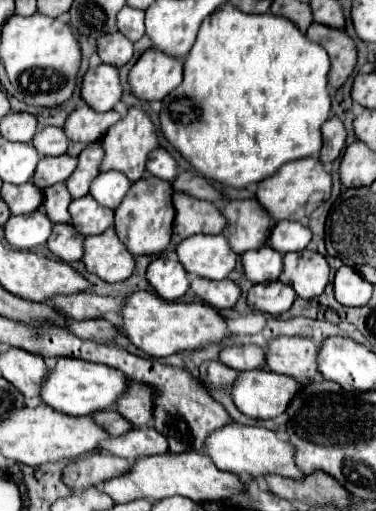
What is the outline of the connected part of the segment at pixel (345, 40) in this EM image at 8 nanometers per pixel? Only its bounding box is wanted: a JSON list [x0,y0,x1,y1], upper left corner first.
[306,24,356,90]

